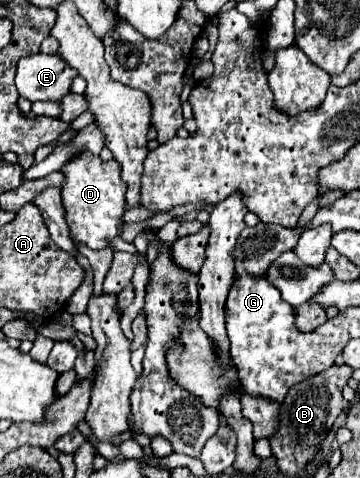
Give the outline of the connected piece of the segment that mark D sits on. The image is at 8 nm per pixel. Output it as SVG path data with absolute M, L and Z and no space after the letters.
M86 150L74 154L64 168L60 170L64 174L62 182L62 204L66 212L66 224L70 230L70 236L92 250L100 250L108 246L108 238L118 236L122 228L122 216L126 208L126 184L120 178L120 168L116 160L104 162L100 156L94 156Z

